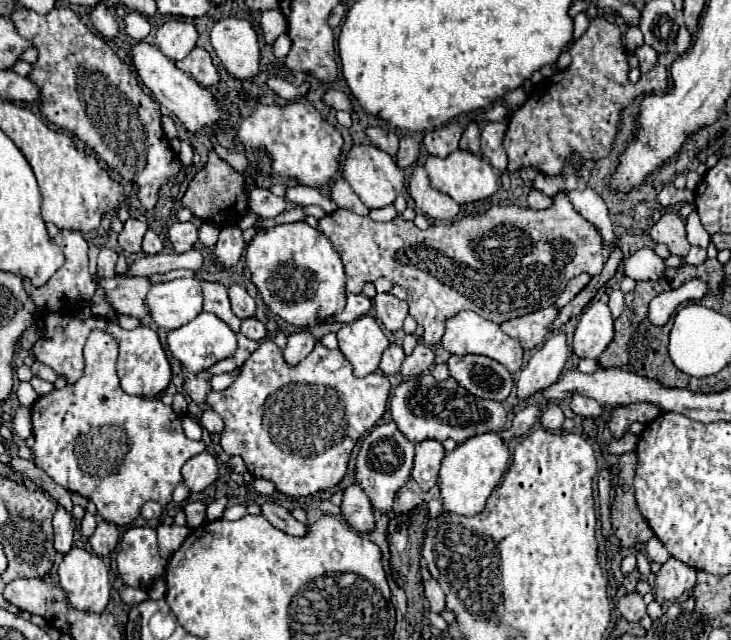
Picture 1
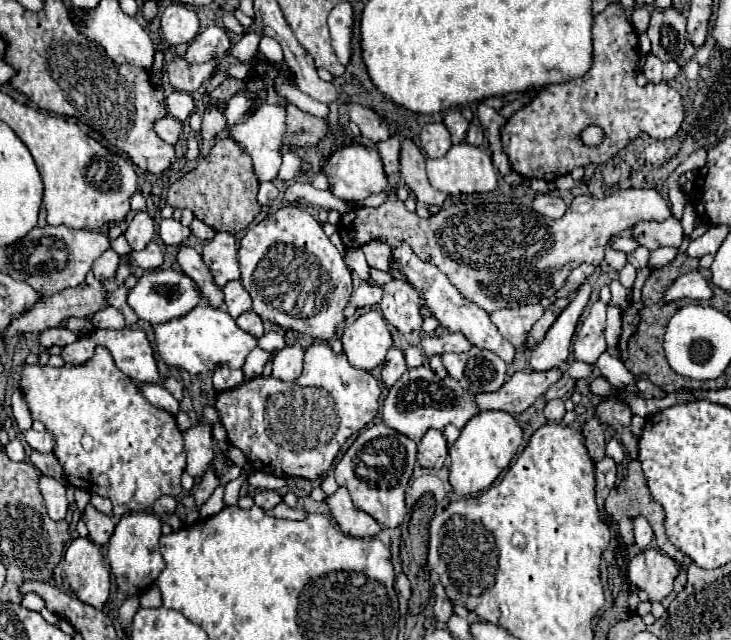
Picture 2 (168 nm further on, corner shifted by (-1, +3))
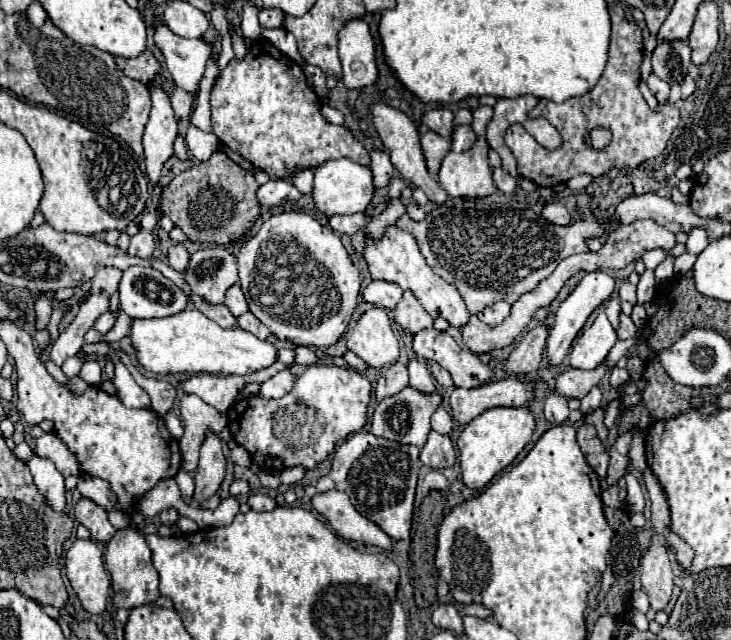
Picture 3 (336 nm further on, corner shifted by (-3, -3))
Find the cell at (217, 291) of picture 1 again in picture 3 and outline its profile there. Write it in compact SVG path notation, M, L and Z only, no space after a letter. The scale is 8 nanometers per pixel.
M172 244L172 246L168 248L166 258L168 258L168 264L170 264L174 270L182 272L182 270L186 270L186 266L188 266L190 254L188 254L188 250L184 248L184 244Z

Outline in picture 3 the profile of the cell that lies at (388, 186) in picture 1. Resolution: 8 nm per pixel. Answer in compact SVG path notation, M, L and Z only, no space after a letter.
M338 158L338 160L328 160L320 164L314 170L314 190L312 198L316 208L326 214L328 218L334 214L356 214L364 212L372 200L374 194L374 184L372 184L372 172L366 166L360 166L352 162L350 158Z

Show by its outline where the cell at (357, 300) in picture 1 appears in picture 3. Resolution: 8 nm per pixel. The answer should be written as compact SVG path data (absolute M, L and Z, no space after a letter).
M372 280L362 292L366 302L380 306L380 308L388 308L388 310L394 310L394 306L402 300L402 294L404 294L404 290L398 284L378 282L378 280Z

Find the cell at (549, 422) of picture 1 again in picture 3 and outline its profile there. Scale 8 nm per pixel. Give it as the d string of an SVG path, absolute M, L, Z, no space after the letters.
M552 392L548 398L546 398L546 404L544 404L544 416L550 424L562 424L568 420L568 414L570 414L570 408L568 408L568 400L556 392Z

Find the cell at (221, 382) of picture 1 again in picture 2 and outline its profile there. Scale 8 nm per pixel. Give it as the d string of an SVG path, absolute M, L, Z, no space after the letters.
M254 348L254 350L248 354L248 358L246 358L244 366L242 366L244 376L246 376L246 378L256 378L256 376L260 376L260 374L262 374L262 368L264 368L264 364L266 364L268 360L270 360L270 352L266 352L266 350L262 350L262 348Z

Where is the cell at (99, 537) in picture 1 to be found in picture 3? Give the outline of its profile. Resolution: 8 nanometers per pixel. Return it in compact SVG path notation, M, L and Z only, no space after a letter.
M88 498L78 500L78 504L74 508L74 516L80 524L84 524L90 530L92 538L100 544L106 544L116 534L114 526L108 520L106 510Z

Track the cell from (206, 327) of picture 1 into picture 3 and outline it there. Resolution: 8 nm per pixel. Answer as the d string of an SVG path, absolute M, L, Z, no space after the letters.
M188 306L170 318L132 320L128 332L134 356L144 370L156 374L252 374L272 366L278 352L270 342L258 340L254 334L234 328L224 330L210 322L200 310Z

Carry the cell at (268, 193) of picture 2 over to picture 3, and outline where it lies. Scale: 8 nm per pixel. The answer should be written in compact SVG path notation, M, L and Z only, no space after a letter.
M268 180L258 188L258 200L264 206L282 206L287 201L298 200L302 194L286 180Z

